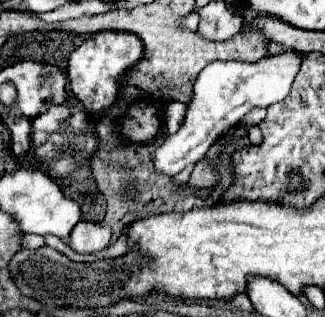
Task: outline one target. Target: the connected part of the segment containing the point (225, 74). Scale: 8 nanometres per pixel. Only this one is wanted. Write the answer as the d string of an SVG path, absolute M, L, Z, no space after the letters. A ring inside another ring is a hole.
M286 51L280 55L264 57L256 63L244 63L244 61L214 61L198 75L194 83L194 95L186 109L184 123L174 135L168 135L168 139L156 149L154 153L154 165L156 171L166 175L180 173L186 165L198 163L204 159L208 149L224 137L232 127L238 125L238 121L254 107L270 107L272 103L282 101L290 93L292 79L300 67L302 53Z

